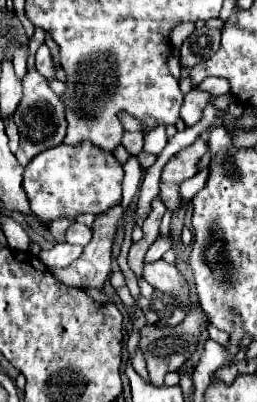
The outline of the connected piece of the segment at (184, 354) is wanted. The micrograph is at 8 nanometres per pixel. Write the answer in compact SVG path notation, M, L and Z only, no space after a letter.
M191 309L187 317L177 327L157 327L157 325L145 325L139 331L139 349L145 353L147 371L151 375L153 385L163 385L163 377L169 371L179 371L179 367L195 353L199 343L207 337L207 325L209 319L201 309Z

